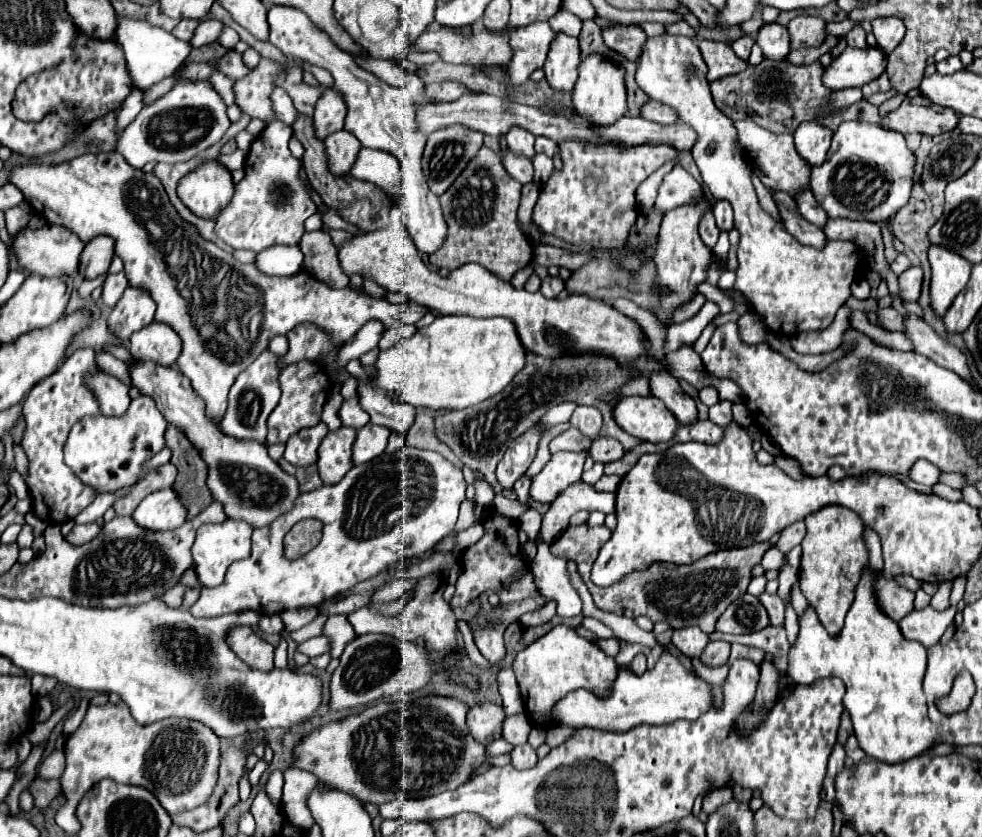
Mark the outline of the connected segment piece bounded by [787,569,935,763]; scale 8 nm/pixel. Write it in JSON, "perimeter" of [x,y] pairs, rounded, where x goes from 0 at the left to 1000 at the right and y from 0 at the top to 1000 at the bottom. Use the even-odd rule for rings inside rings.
{"perimeter":[[[879,680],[858,754],[850,761],[842,759],[828,725],[822,723],[812,740],[812,763],[803,773],[801,809],[810,816],[828,816],[846,806],[858,811],[863,821],[858,842],[867,852],[875,892],[895,909],[915,912],[938,902],[952,888],[940,828],[944,775],[934,766],[922,763],[913,742],[895,728],[891,692],[893,682]]]}

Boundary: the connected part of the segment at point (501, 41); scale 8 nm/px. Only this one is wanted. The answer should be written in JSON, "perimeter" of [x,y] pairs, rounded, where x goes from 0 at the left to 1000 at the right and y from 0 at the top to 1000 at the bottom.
{"perimeter":[[[498,35],[482,37],[480,47],[463,42],[459,37],[433,37],[421,51],[423,61],[443,61],[453,75],[474,75],[474,78],[518,78],[518,51],[516,44],[500,42]]]}

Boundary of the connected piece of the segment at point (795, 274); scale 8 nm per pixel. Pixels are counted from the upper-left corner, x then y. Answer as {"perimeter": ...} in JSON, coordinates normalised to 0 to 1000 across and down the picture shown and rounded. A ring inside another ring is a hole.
{"perimeter":[[[685,42],[659,47],[655,63],[649,73],[649,99],[661,114],[661,118],[685,128],[689,135],[689,147],[698,147],[708,154],[710,171],[704,176],[704,185],[714,204],[716,219],[728,238],[740,238],[746,245],[748,271],[755,278],[755,288],[753,288],[753,297],[751,297],[753,321],[751,321],[751,338],[746,341],[746,345],[751,345],[759,352],[759,357],[765,362],[765,367],[773,376],[777,376],[781,391],[789,398],[805,400],[805,398],[832,395],[832,393],[844,391],[852,369],[867,352],[865,341],[869,338],[869,333],[873,331],[873,326],[877,321],[879,307],[877,307],[873,293],[865,290],[865,288],[863,290],[860,288],[844,288],[840,293],[840,300],[820,295],[812,286],[808,286],[793,266],[789,266],[775,250],[769,226],[767,226],[767,219],[765,219],[759,183],[755,180],[755,173],[751,171],[751,154],[746,152],[746,142],[738,140],[726,123],[724,109],[722,109],[722,97],[720,97],[720,78],[718,78],[714,61],[706,47],[685,44]]]}

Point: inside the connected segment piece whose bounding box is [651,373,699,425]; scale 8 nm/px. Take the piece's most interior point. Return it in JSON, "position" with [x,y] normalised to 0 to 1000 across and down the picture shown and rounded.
{"position":[676,461]}

